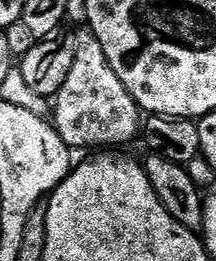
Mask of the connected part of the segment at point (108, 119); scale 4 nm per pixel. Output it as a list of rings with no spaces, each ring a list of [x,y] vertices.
[[[88,28],[82,30],[82,34],[76,35],[77,51],[71,76],[67,76],[67,84],[63,84],[51,106],[52,125],[58,136],[65,141],[65,145],[74,151],[97,152],[102,148],[113,148],[109,146],[125,146],[136,134],[142,133],[142,111],[127,92],[123,80],[115,76],[92,30]]]

